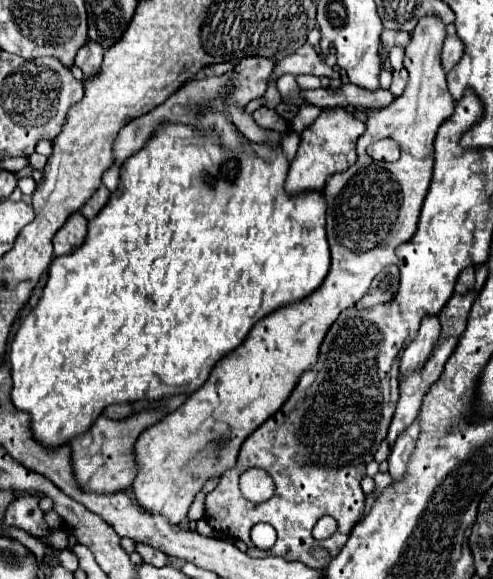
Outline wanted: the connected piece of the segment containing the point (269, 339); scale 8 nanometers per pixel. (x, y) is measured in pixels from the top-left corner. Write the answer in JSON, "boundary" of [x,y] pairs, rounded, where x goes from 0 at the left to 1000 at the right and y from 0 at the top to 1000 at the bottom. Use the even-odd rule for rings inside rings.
{"boundary":[[[884,28],[856,31],[824,79],[819,117],[832,124],[824,155],[807,166],[787,187],[763,190],[742,207],[742,228],[726,242],[726,276],[702,297],[677,301],[657,321],[657,342],[665,352],[661,363],[661,404],[673,435],[673,459],[653,487],[653,494],[617,515],[609,525],[588,525],[568,532],[540,549],[531,549],[503,577],[499,591],[491,591],[471,611],[454,615],[422,649],[422,660],[406,667],[381,691],[353,708],[349,715],[333,718],[325,729],[292,743],[272,767],[272,794],[280,805],[276,826],[268,832],[268,853],[280,874],[304,888],[333,891],[345,905],[365,905],[381,877],[389,874],[398,853],[414,843],[414,836],[430,826],[446,826],[462,808],[479,801],[483,781],[491,763],[527,736],[535,732],[564,705],[580,694],[600,656],[613,642],[621,642],[633,629],[641,629],[649,591],[657,577],[686,549],[686,542],[710,528],[718,528],[751,497],[759,477],[791,456],[807,456],[803,449],[803,425],[828,418],[844,401],[856,345],[868,332],[868,318],[876,307],[876,283],[880,283],[880,235],[888,221],[917,200],[921,173],[905,149],[905,124],[892,114],[892,86],[905,66],[901,38]],[[767,238],[795,238],[811,252],[811,273],[803,280],[763,280],[742,266],[746,249],[763,245]]]}

